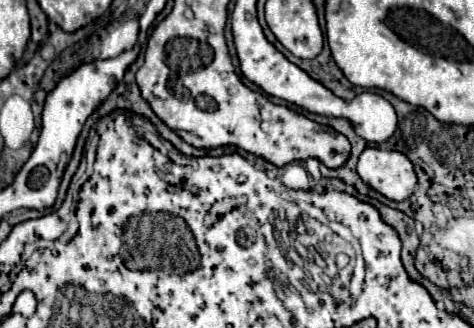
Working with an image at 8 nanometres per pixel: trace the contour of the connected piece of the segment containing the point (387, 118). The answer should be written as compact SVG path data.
M378 93L356 95L354 103L344 105L342 117L350 119L356 133L370 143L382 143L396 131L396 111Z

